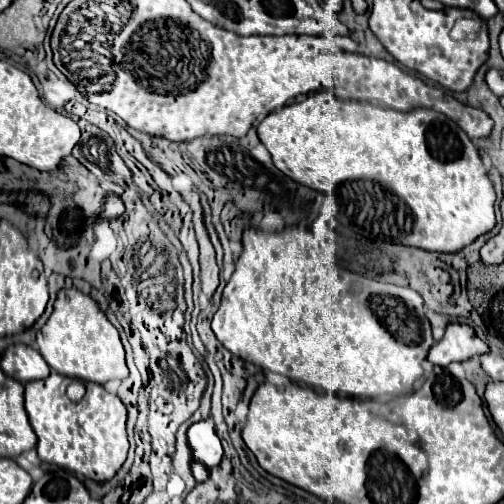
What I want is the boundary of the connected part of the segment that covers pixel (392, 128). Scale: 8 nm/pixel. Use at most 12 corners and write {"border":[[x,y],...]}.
{"border":[[326,90],[256,130],[370,240],[456,252],[496,224],[430,108]]}

